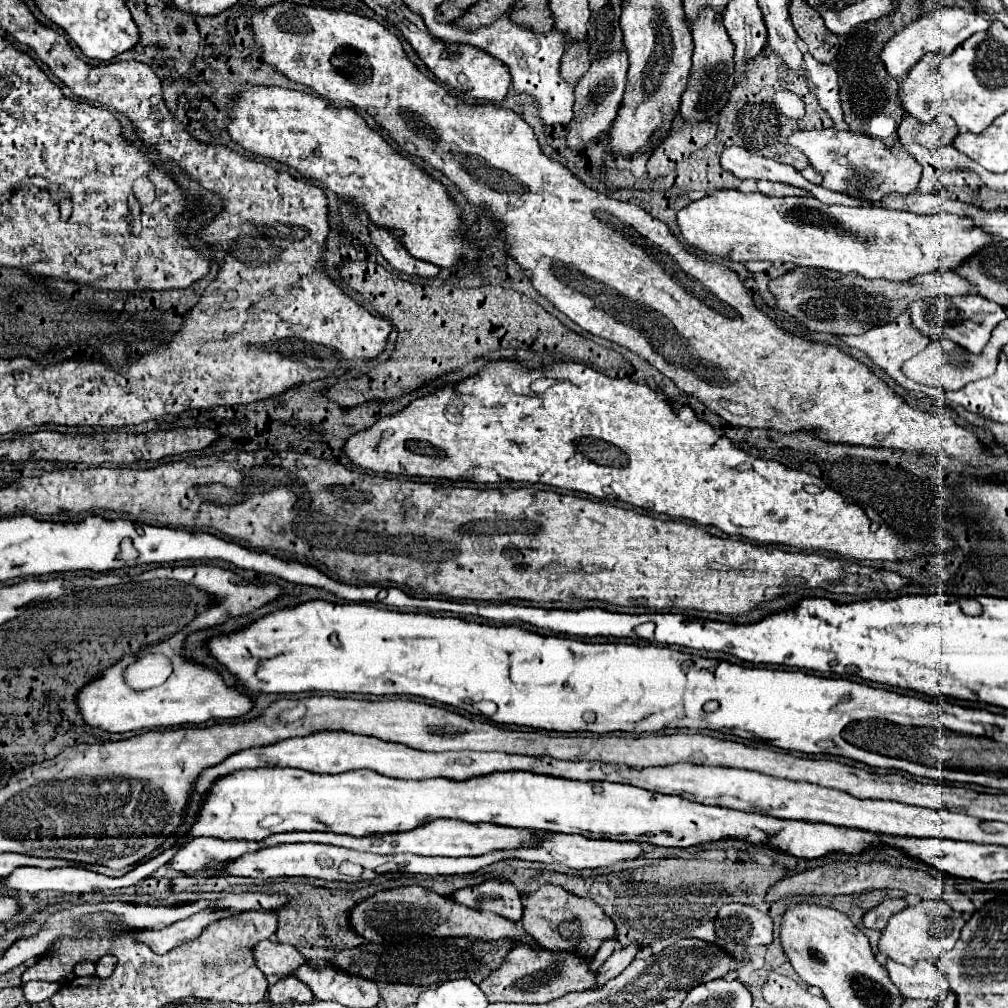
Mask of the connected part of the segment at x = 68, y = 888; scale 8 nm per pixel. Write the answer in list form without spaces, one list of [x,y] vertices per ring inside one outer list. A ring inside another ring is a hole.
[[[177,847],[153,857],[147,863],[137,865],[135,869],[131,869],[129,873],[125,873],[123,877],[105,877],[105,875],[97,875],[89,869],[83,867],[63,867],[63,869],[37,869],[37,867],[19,867],[15,869],[15,873],[11,873],[7,879],[1,881],[1,885],[5,885],[9,891],[29,891],[29,893],[39,893],[39,891],[63,891],[63,893],[93,893],[93,891],[107,891],[107,889],[119,889],[119,887],[131,887],[137,885],[139,881],[151,877],[151,873],[155,873],[161,865],[167,865],[173,855],[177,853]]]

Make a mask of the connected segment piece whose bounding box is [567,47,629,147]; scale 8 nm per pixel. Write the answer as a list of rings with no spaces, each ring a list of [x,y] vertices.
[[[625,47],[619,51],[613,51],[609,57],[599,57],[591,63],[589,71],[579,79],[575,87],[575,119],[571,121],[571,131],[567,135],[569,147],[583,147],[587,141],[597,139],[601,133],[605,133],[611,125],[611,121],[617,117],[617,109],[621,107],[625,83],[627,83],[627,51]]]

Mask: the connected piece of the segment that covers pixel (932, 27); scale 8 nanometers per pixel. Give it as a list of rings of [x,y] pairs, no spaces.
[[[939,9],[939,11],[933,11],[929,15],[923,15],[919,17],[917,21],[909,23],[903,31],[895,33],[883,47],[881,51],[881,61],[887,69],[887,73],[891,77],[895,77],[897,81],[903,81],[909,73],[909,69],[925,55],[925,53],[939,53],[939,55],[951,55],[967,37],[971,37],[973,33],[977,31],[987,31],[989,27],[989,21],[985,19],[979,19],[975,13],[967,13],[963,9]]]

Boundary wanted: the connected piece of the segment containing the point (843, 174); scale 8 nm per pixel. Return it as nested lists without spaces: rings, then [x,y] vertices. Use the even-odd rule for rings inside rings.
[[[819,129],[797,131],[789,137],[789,143],[805,153],[811,167],[823,175],[823,187],[849,193],[851,197],[865,197],[865,201],[879,203],[889,193],[913,193],[921,179],[921,165],[901,147],[885,147],[883,141],[861,133]]]

